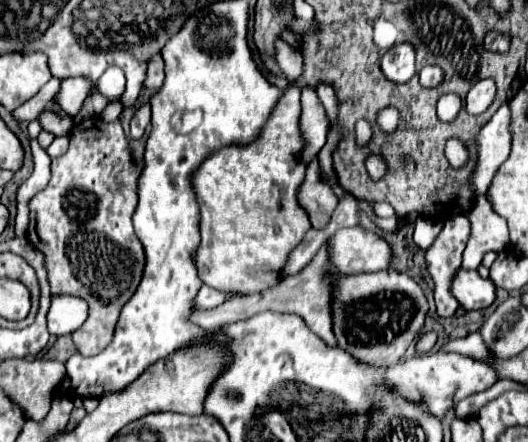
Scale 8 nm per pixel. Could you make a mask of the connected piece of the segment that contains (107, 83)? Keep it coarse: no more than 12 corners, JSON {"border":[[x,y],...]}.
{"border":[[110,66],[98,80],[99,91],[110,101],[123,94],[124,72]]}

